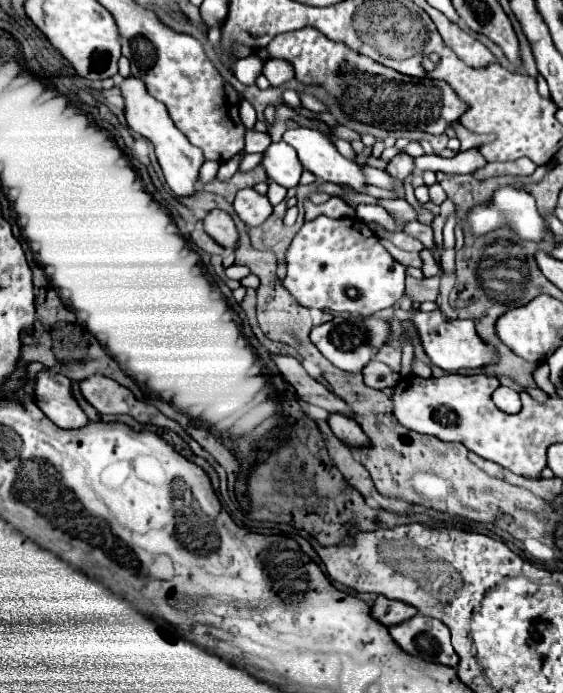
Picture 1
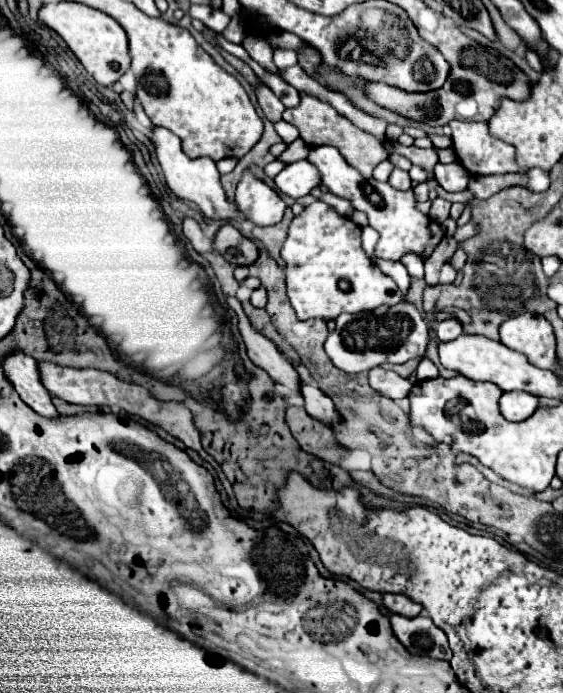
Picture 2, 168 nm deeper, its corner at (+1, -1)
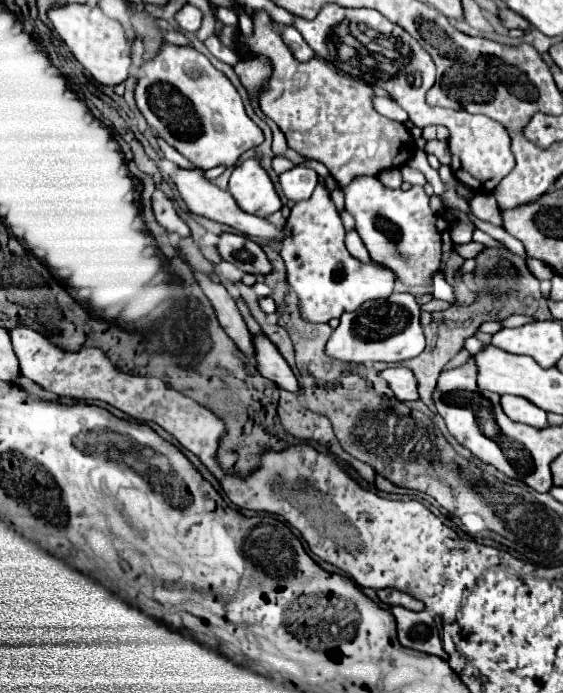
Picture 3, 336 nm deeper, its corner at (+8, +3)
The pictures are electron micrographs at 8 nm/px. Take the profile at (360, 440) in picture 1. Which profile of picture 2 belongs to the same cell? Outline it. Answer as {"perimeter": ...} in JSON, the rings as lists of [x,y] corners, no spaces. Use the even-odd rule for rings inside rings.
{"perimeter":[[[301,382],[301,396],[305,400],[305,410],[307,414],[325,420],[327,424],[339,422],[339,414],[335,414],[335,406],[331,398],[327,398],[317,386],[311,386],[307,382]]]}

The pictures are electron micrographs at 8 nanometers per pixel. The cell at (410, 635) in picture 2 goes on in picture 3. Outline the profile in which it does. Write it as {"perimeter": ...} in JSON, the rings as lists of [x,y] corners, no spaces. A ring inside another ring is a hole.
{"perimeter":[[[394,606],[392,614],[398,624],[398,640],[402,646],[448,660],[448,656],[442,648],[442,640],[440,640],[436,622],[426,610],[412,612],[402,606]]]}

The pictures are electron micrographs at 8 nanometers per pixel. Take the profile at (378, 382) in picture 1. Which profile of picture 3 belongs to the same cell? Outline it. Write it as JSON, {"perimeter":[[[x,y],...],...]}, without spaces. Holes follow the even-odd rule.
{"perimeter":[[[392,366],[384,368],[378,372],[380,378],[384,378],[390,386],[390,390],[396,394],[398,400],[418,400],[418,390],[416,390],[416,378],[410,370],[402,366]]]}

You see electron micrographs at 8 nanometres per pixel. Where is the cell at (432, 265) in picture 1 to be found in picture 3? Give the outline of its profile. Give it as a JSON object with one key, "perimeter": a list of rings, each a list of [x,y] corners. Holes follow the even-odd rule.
{"perimeter":[[[468,242],[468,244],[456,244],[456,252],[462,256],[462,258],[474,258],[484,246],[478,244],[478,242]]]}

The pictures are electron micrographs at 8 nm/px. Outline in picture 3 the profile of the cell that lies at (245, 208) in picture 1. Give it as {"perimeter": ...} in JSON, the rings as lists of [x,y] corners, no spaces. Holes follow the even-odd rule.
{"perimeter":[[[246,160],[236,166],[232,170],[228,190],[244,212],[260,218],[268,218],[282,208],[280,196],[276,194],[270,176],[258,164],[258,160]]]}

